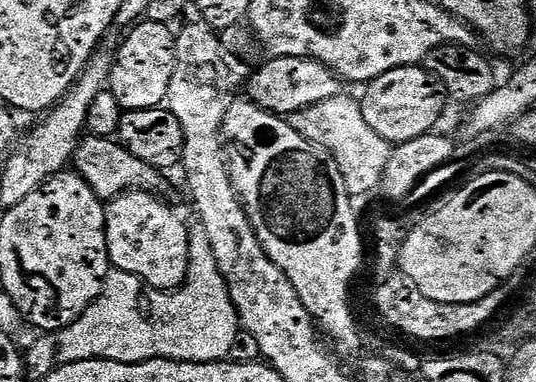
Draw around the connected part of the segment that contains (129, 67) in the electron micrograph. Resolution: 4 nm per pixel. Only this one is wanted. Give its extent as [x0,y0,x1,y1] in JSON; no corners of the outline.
[110,19,178,110]

